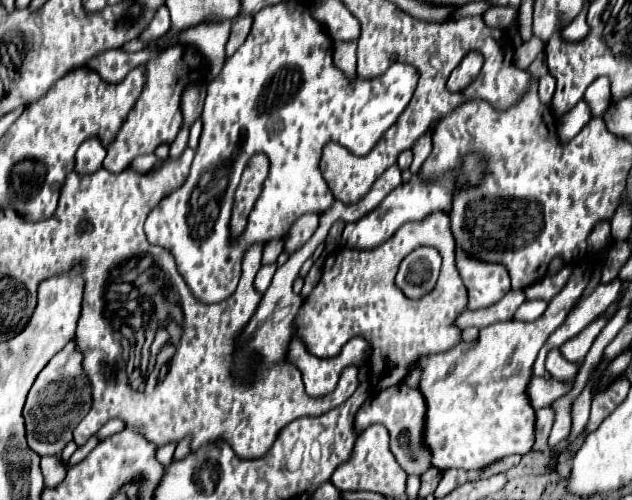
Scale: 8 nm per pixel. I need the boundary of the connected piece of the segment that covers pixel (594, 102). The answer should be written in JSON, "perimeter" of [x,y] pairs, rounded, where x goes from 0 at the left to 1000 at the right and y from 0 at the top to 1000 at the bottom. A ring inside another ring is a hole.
{"perimeter":[[[948,154],[948,158],[941,158],[929,174],[929,182],[926,182],[926,206],[932,210],[938,232],[951,232],[951,226],[957,226],[957,218],[967,206],[967,186],[964,186],[960,154]]]}

